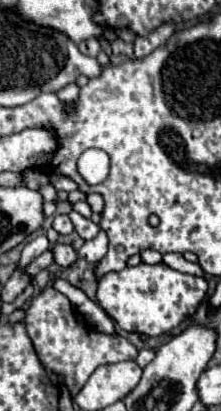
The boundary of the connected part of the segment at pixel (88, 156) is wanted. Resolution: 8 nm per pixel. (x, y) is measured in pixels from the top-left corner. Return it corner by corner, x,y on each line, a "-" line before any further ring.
88,149
78,159
78,173
88,185
98,185
108,177
108,155
100,149

